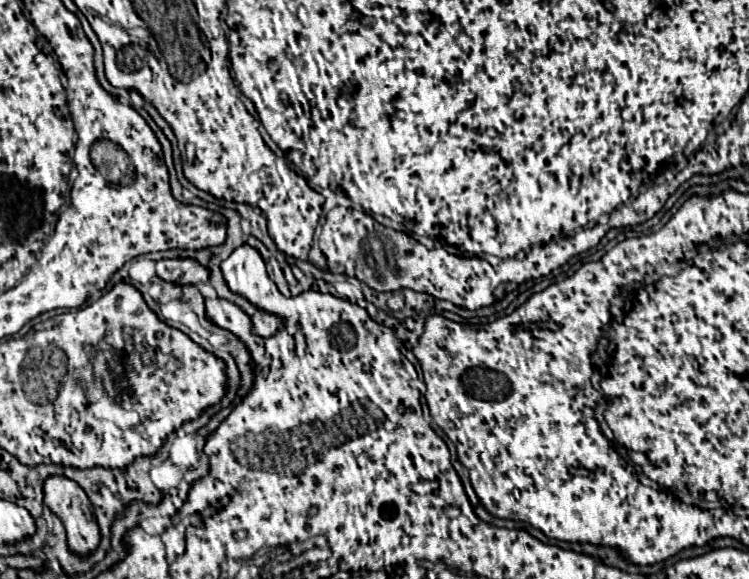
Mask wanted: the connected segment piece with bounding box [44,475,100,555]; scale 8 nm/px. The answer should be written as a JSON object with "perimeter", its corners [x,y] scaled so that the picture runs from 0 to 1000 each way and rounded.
{"perimeter":[[[67,820],[59,831],[59,872],[83,896],[88,921],[91,921],[91,941],[93,941],[93,948],[99,948],[99,955],[115,959],[128,948],[134,927],[131,927],[131,907],[126,907],[126,879],[120,872],[117,855],[101,831],[91,827],[85,820]]]}

